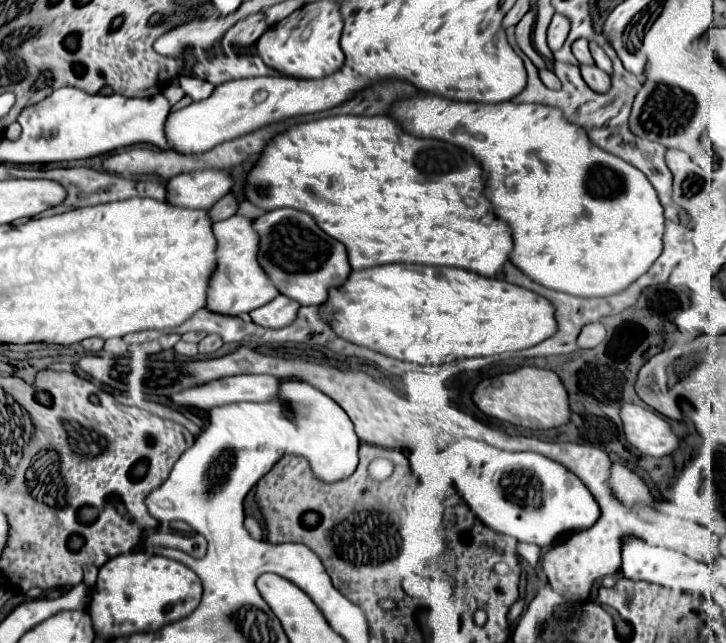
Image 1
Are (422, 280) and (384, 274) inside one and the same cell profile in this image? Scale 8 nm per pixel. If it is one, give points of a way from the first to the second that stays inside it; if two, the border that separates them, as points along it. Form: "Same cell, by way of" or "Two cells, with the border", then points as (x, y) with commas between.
Same cell, by way of (403, 279)

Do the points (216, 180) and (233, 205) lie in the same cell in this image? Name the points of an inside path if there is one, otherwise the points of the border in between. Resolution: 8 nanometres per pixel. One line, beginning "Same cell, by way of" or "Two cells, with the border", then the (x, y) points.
Two cells, with the border (209, 209), (213, 207), (213, 205), (217, 203), (219, 199), (221, 199), (221, 197), (224, 197), (230, 191)

